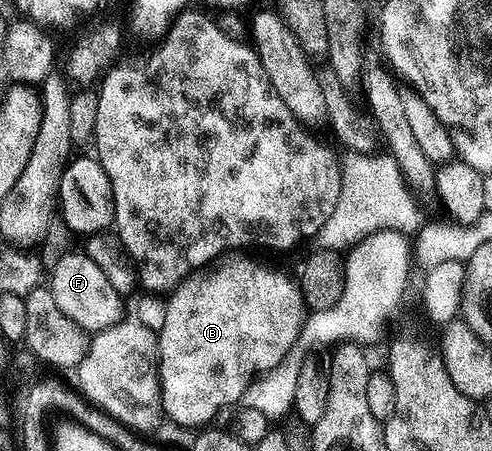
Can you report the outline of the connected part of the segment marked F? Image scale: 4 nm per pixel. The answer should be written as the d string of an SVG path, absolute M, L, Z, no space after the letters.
M70 250L66 256L59 258L59 262L48 273L47 286L53 291L59 310L63 310L63 314L67 314L67 318L71 318L71 322L78 324L84 332L96 334L107 330L126 315L125 304L121 301L124 300L122 293L117 292L111 282L107 282L107 274L103 274L103 270L99 270L99 266L95 266L95 262L91 262L84 251Z

